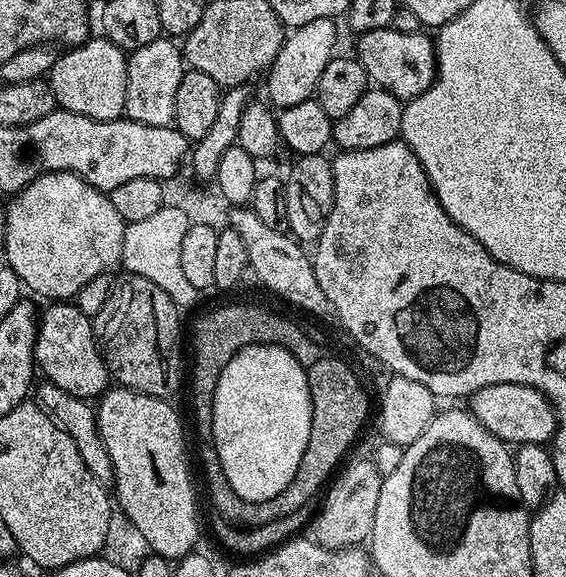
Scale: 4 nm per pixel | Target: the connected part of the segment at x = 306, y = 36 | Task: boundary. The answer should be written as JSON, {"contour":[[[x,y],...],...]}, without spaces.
{"contour":[[[316,18],[305,26],[291,29],[279,48],[274,62],[266,73],[267,101],[275,108],[289,108],[299,102],[313,99],[318,79],[336,54],[337,21],[334,18]]]}

